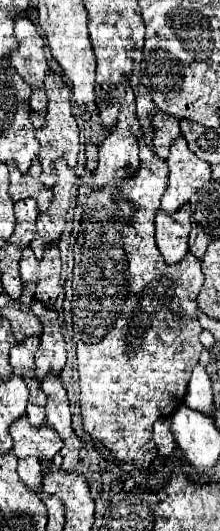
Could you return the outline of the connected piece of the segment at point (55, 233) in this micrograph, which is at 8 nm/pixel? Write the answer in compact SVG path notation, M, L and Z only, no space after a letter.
M54 213L52 217L40 217L40 215L38 215L36 223L38 223L38 233L36 233L36 237L32 239L30 247L32 247L34 255L36 255L36 259L40 261L42 255L44 255L44 249L62 235L64 225L66 225L66 219L60 217L58 213Z

